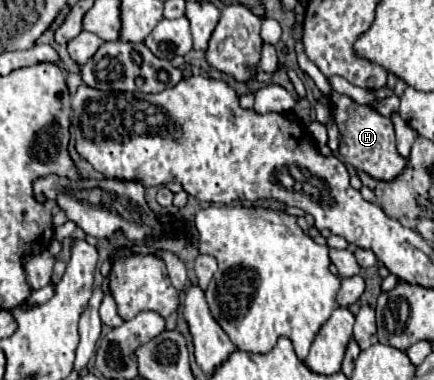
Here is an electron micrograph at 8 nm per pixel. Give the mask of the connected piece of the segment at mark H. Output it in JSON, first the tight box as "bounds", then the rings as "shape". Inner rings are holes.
{"bounds":[329,92,407,182],"shape":[[[331,92],[329,96],[333,120],[339,128],[339,156],[353,164],[357,170],[367,172],[375,180],[389,182],[395,176],[403,172],[403,166],[407,166],[407,158],[403,158],[395,148],[395,130],[393,122],[385,116],[381,116],[373,106],[357,104],[349,96],[343,96],[339,92]]]}

